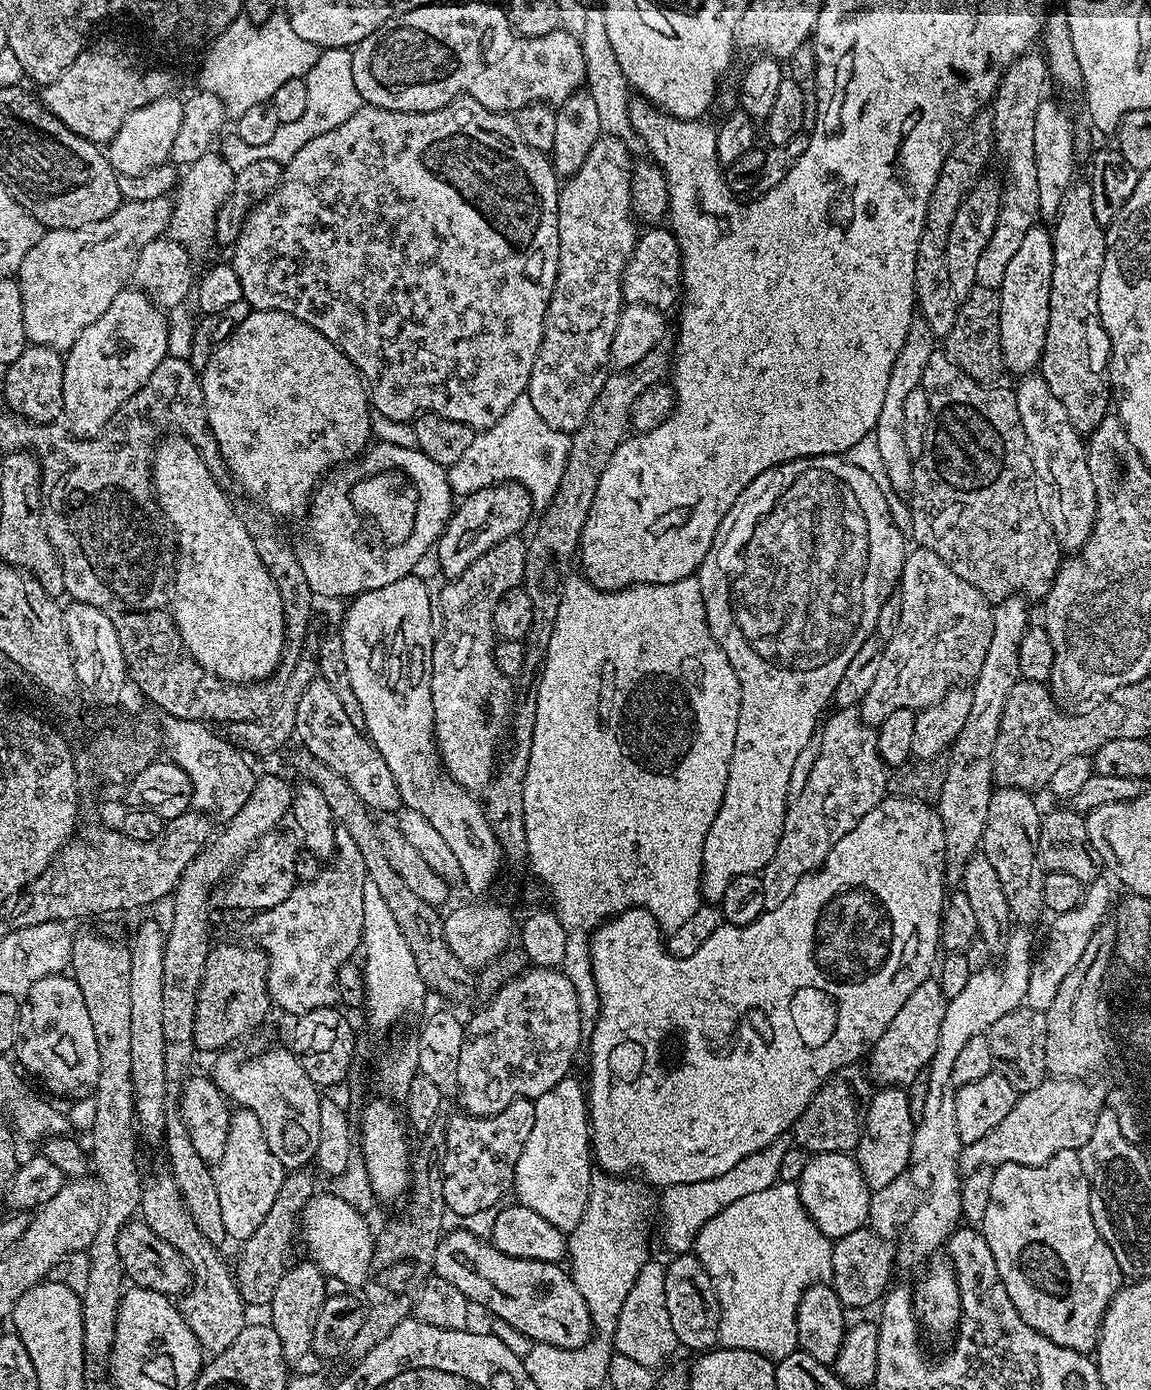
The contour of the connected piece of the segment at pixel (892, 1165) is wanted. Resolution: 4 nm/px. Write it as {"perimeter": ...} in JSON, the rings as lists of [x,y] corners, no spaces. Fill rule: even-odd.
{"perimeter":[[[881,1087],[867,1101],[860,1141],[856,1147],[854,1159],[862,1170],[862,1178],[869,1188],[875,1190],[882,1186],[890,1186],[894,1178],[905,1175],[909,1171],[913,1127],[910,1102],[907,1091],[903,1087]]]}

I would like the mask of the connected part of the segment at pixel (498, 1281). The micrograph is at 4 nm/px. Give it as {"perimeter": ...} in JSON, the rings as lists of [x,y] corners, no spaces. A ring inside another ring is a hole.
{"perimeter":[[[463,1226],[449,1231],[440,1237],[440,1245],[436,1248],[435,1275],[453,1283],[473,1305],[481,1304],[497,1320],[504,1320],[514,1326],[522,1335],[538,1344],[549,1344],[559,1348],[580,1348],[592,1337],[592,1319],[588,1303],[578,1294],[578,1286],[574,1286],[571,1275],[560,1269],[559,1263],[551,1264],[541,1260],[526,1258],[510,1258],[502,1254],[483,1236],[475,1236]]]}

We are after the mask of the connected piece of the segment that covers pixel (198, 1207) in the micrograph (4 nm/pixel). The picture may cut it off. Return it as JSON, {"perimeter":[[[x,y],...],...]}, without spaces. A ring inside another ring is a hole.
{"perimeter":[[[169,1111],[162,1144],[163,1147],[168,1147],[167,1171],[178,1186],[178,1194],[182,1194],[182,1202],[186,1202],[186,1210],[190,1210],[190,1218],[194,1218],[194,1226],[198,1226],[198,1230],[202,1230],[202,1234],[206,1234],[206,1238],[212,1244],[223,1245],[226,1233],[222,1226],[222,1206],[218,1202],[218,1186],[212,1177],[213,1169],[209,1161],[198,1155],[198,1149],[194,1147],[194,1142],[190,1139],[190,1130],[186,1130],[179,1111]]]}

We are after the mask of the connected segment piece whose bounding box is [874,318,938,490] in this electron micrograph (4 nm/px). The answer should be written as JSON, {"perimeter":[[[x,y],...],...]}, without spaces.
{"perimeter":[[[913,319],[910,330],[907,331],[906,342],[890,370],[890,382],[886,382],[886,395],[882,397],[882,411],[878,414],[878,422],[874,429],[874,435],[878,442],[878,450],[882,453],[882,464],[886,466],[886,478],[891,487],[912,487],[912,465],[914,457],[910,450],[906,450],[906,430],[902,430],[902,406],[906,406],[906,398],[910,390],[921,387],[924,383],[924,371],[926,362],[930,362],[932,353],[937,351],[936,337],[926,322],[922,319]]]}

